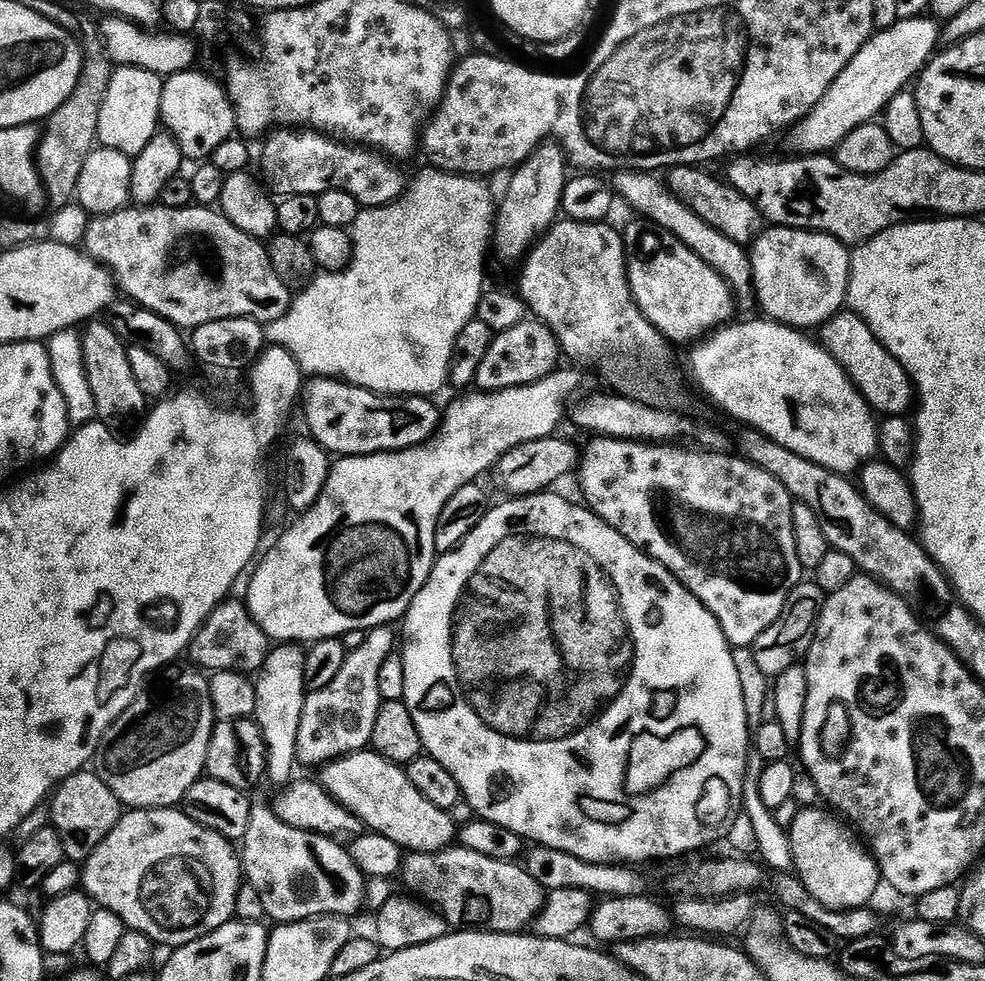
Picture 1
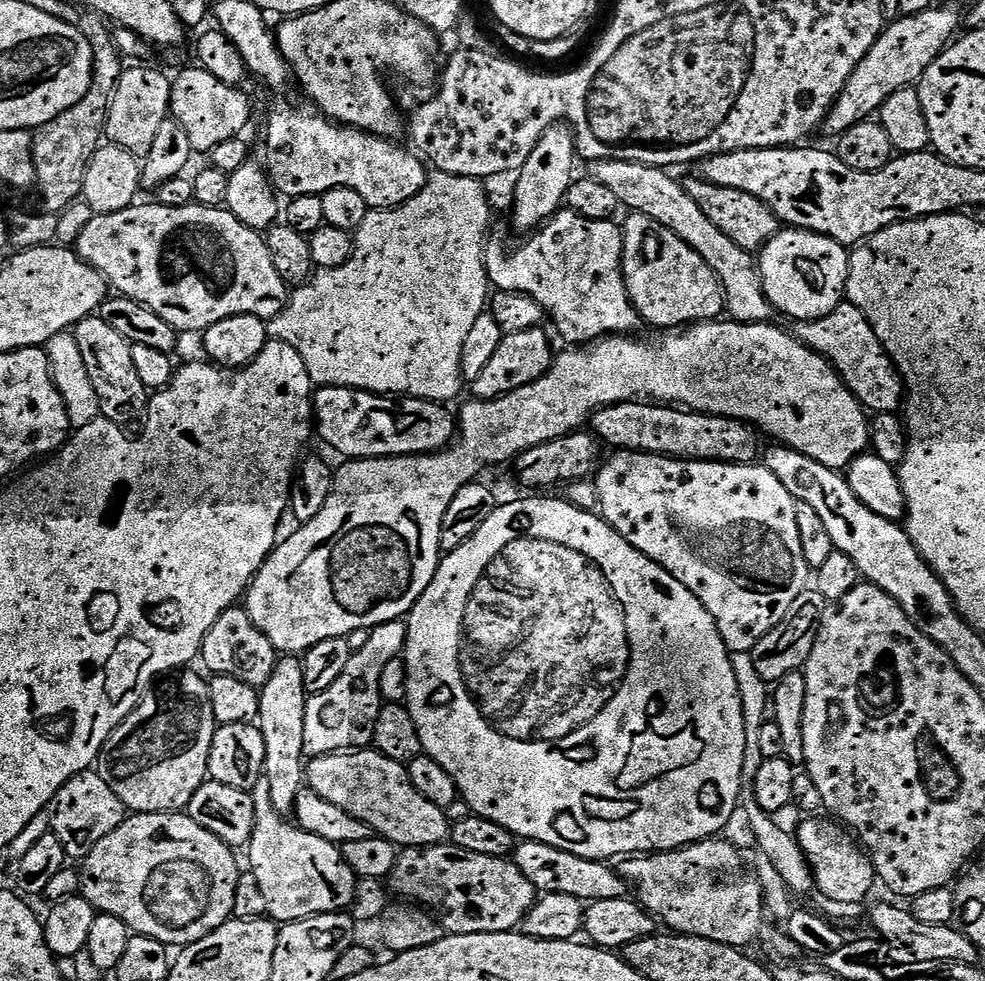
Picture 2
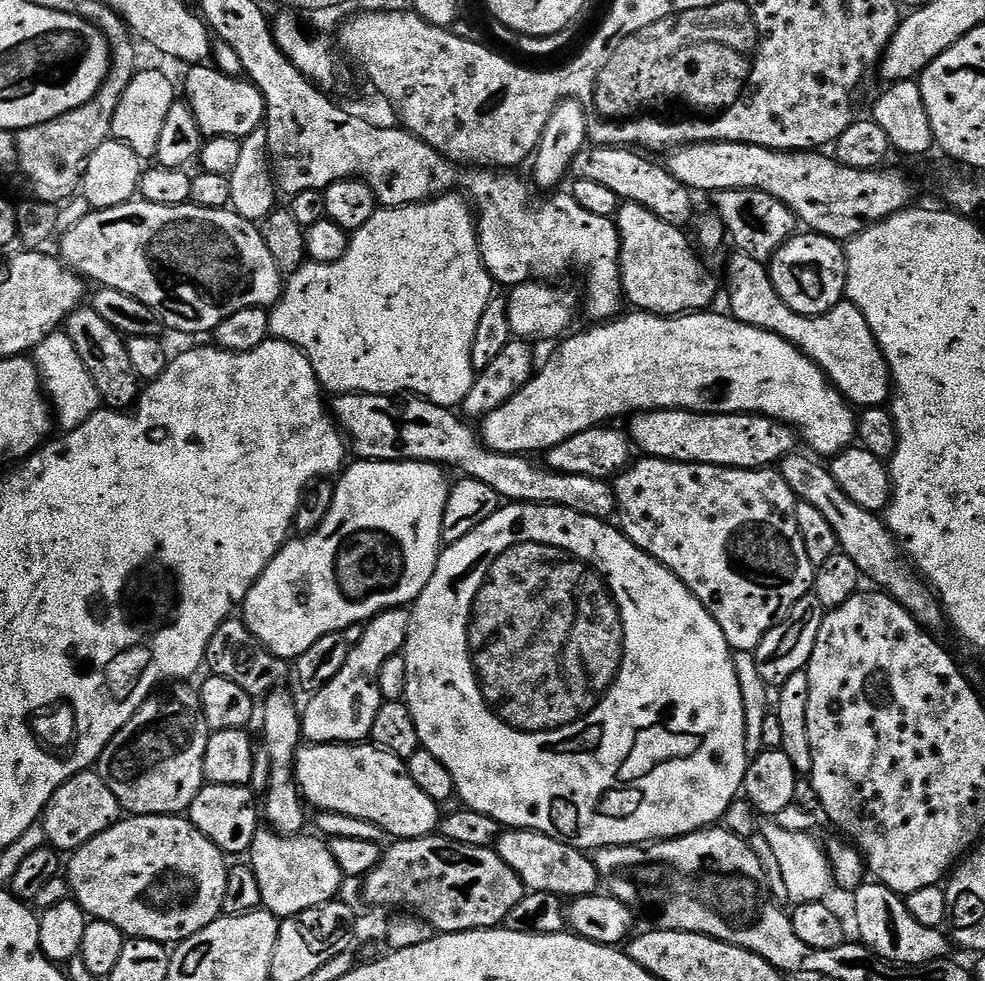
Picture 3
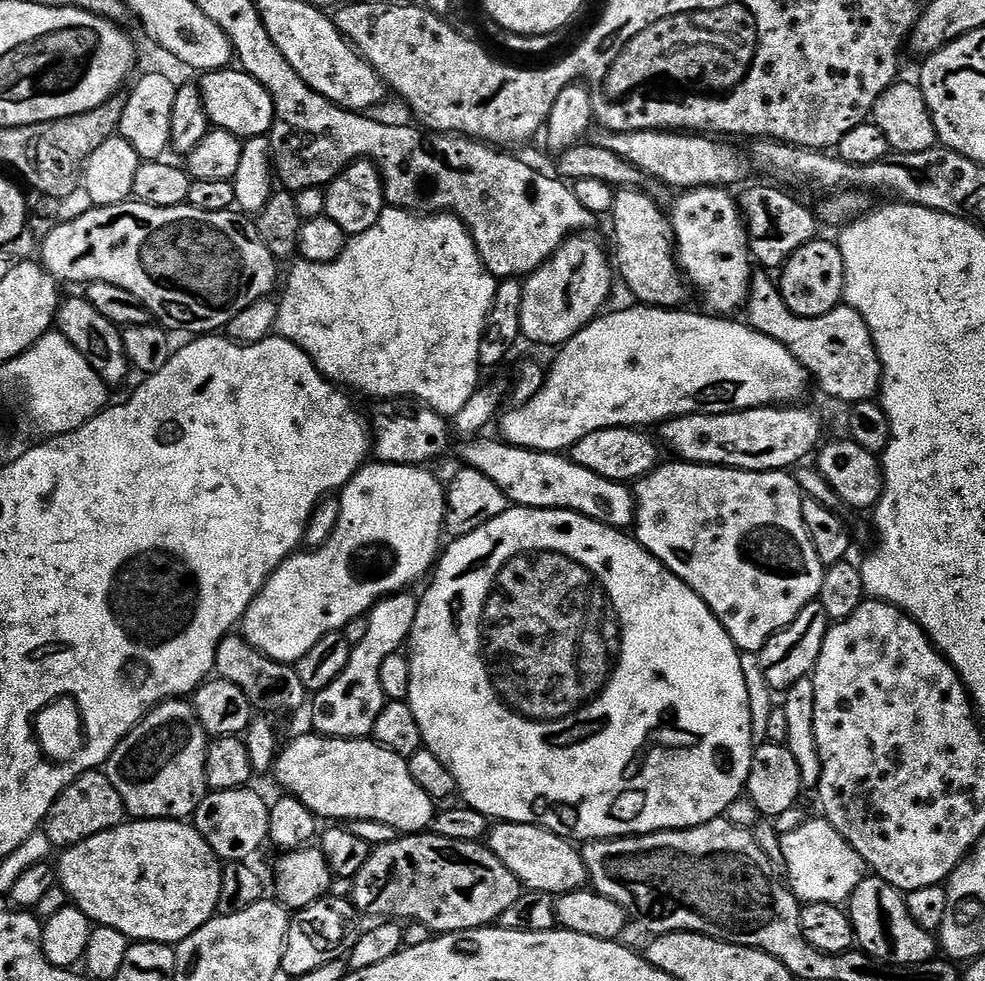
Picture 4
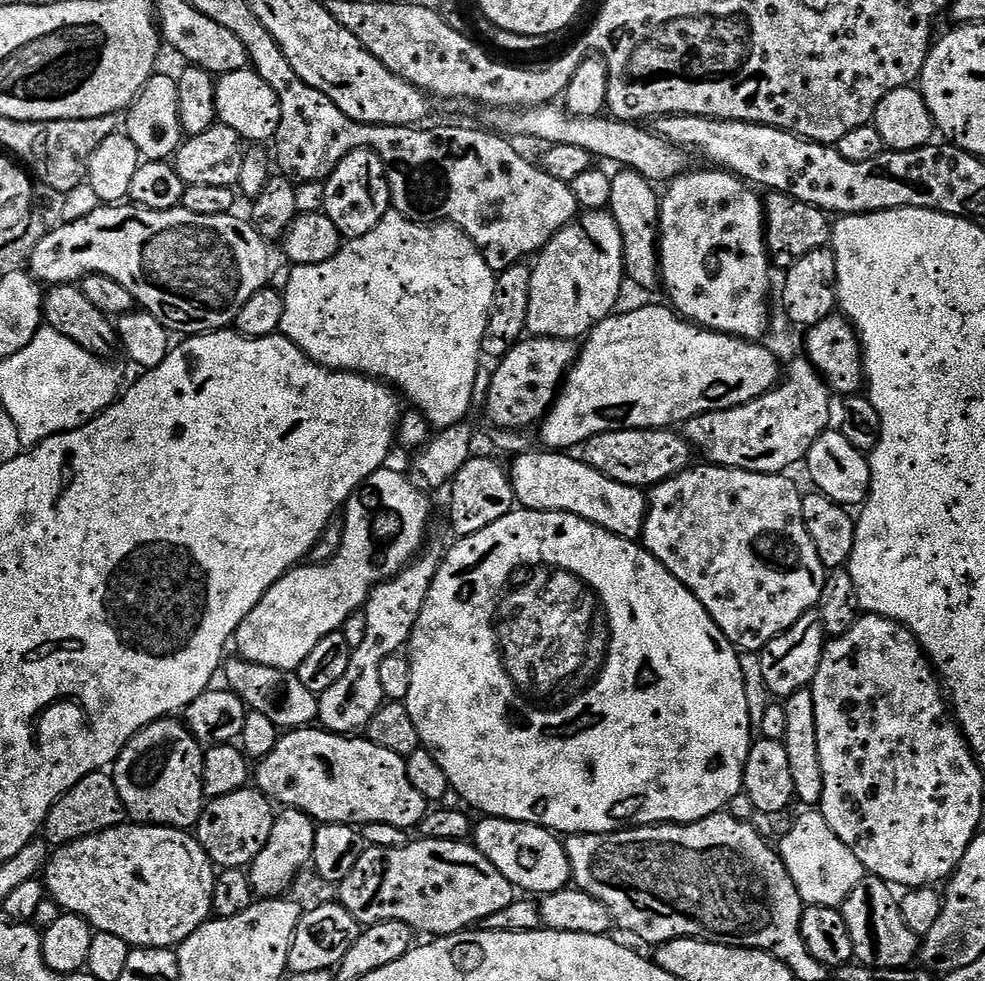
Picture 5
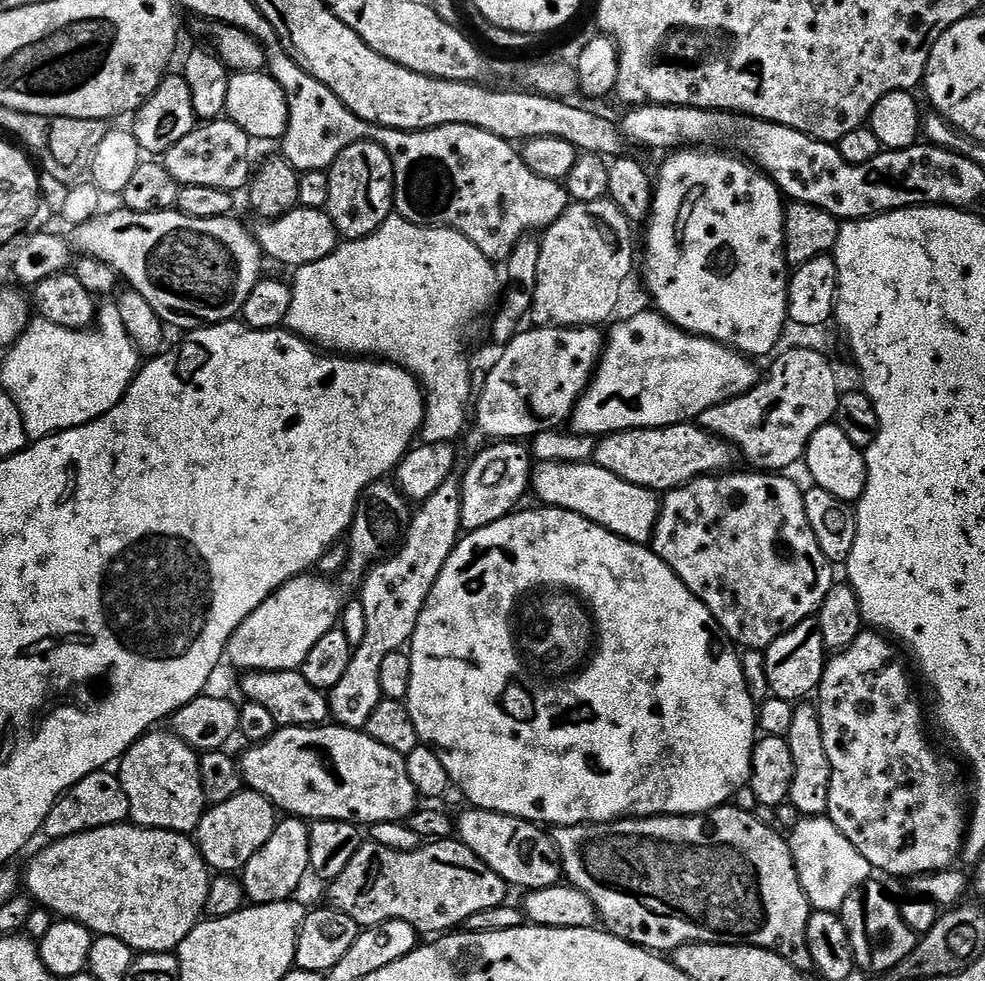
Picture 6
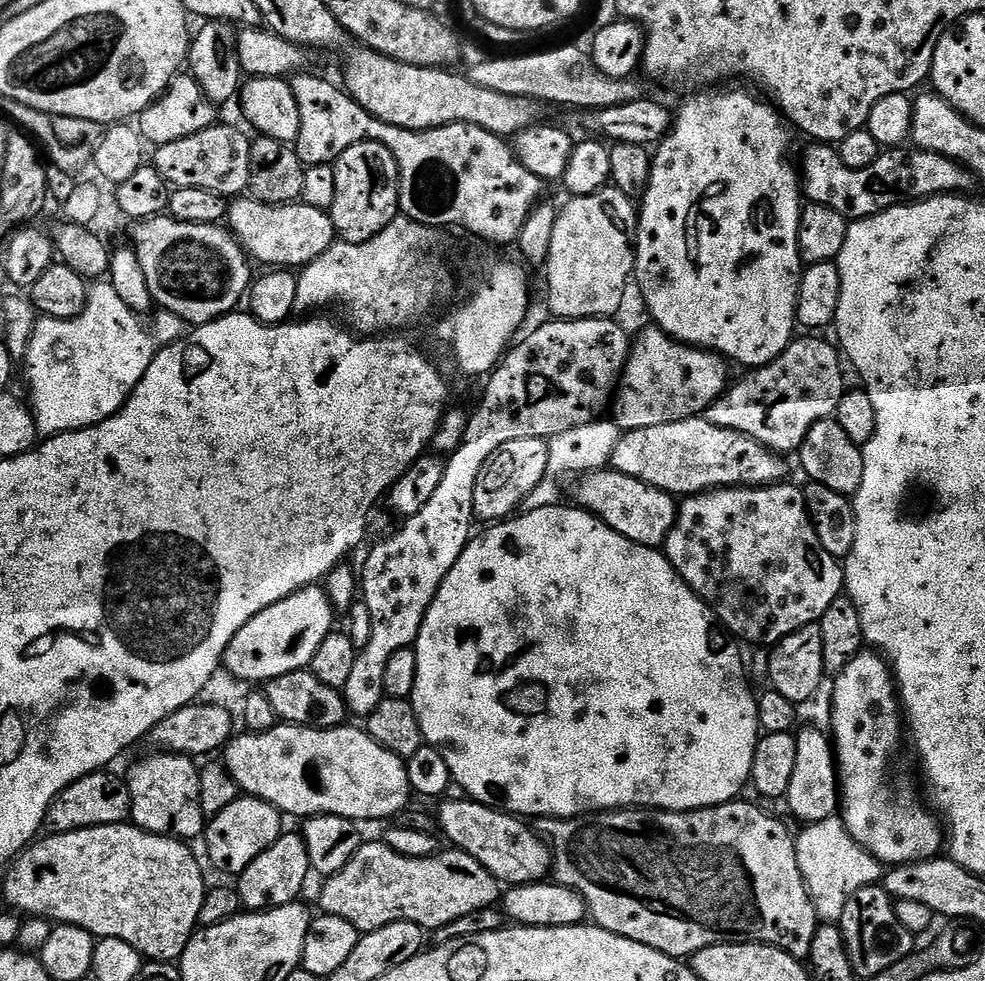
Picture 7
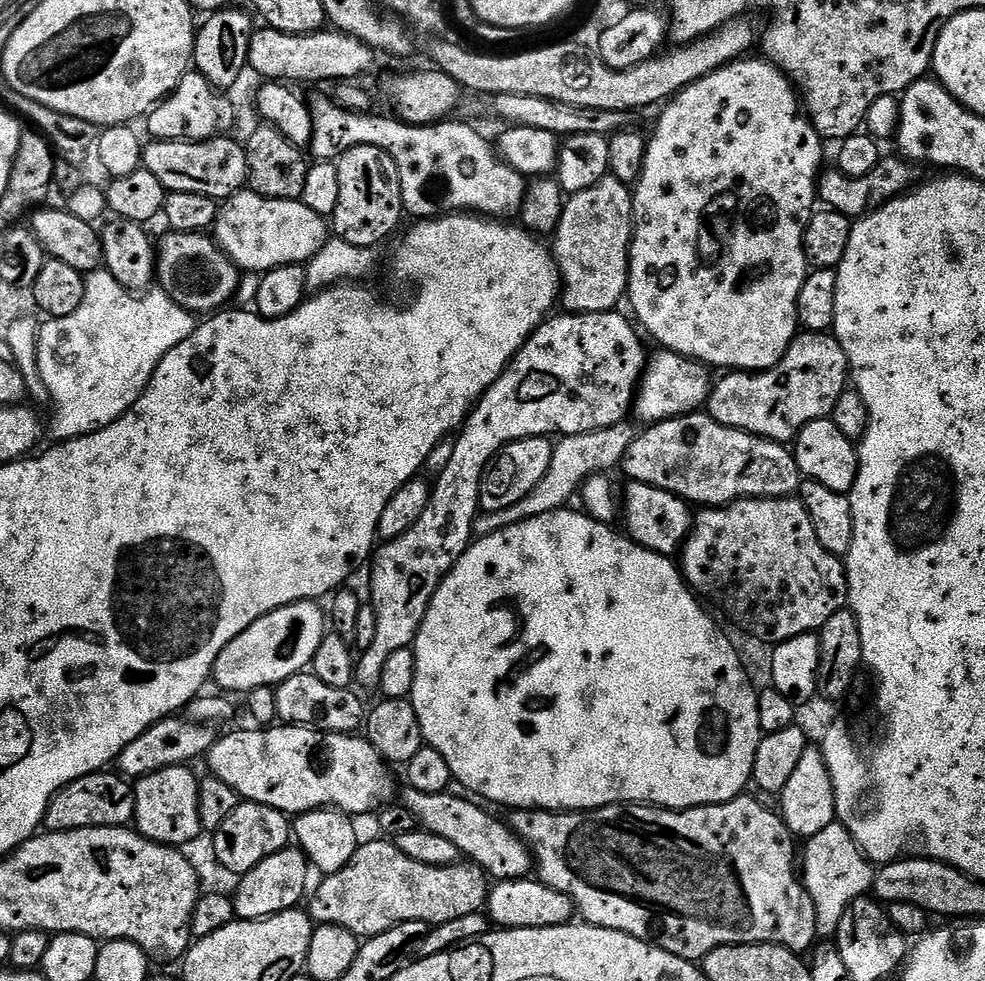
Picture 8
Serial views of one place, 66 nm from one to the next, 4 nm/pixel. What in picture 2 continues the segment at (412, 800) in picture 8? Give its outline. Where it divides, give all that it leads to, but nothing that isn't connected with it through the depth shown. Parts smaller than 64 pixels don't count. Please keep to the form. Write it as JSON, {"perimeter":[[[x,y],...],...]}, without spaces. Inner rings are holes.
{"perimeter":[[[524,840],[517,843],[514,851],[514,863],[534,887],[537,893],[574,894],[579,900],[622,900],[629,895],[630,885],[619,871],[616,872],[607,863],[587,860],[578,854],[558,850],[558,846],[543,844],[537,840]]]}

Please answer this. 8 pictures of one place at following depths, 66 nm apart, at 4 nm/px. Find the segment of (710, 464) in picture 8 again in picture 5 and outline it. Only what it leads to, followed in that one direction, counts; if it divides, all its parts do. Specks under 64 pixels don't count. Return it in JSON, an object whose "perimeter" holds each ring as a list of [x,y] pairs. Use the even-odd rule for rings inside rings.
{"perimeter":[[[620,428],[616,432],[603,432],[584,441],[582,451],[584,451],[582,453],[584,463],[606,474],[606,478],[614,478],[618,482],[641,490],[651,489],[664,480],[677,476],[679,472],[685,471],[693,463],[692,455],[694,455],[694,449],[687,439],[679,431],[667,428]]]}

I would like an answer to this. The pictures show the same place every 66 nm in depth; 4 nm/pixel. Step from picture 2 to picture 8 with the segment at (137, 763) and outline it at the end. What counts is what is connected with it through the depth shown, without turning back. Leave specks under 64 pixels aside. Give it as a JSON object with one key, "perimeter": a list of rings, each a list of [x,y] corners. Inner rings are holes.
{"perimeter":[[[188,766],[162,768],[139,777],[134,784],[136,798],[135,831],[156,844],[184,846],[202,832],[198,814],[200,780]]]}

